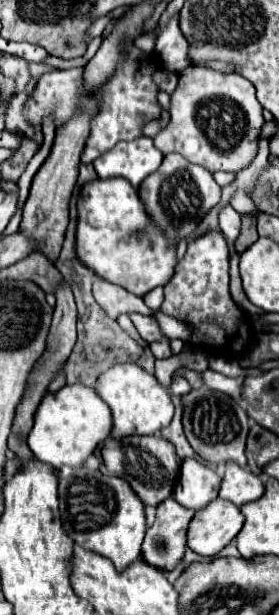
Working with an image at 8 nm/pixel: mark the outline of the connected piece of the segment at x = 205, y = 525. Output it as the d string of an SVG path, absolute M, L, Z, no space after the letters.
M215 499L207 507L199 509L191 519L187 545L203 557L215 557L235 539L241 527L243 515L239 507L225 499Z

